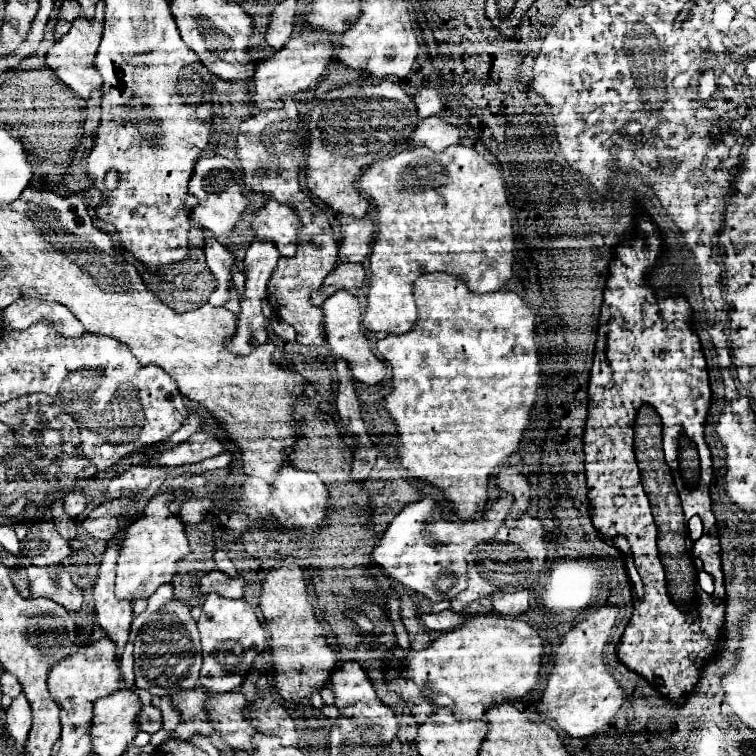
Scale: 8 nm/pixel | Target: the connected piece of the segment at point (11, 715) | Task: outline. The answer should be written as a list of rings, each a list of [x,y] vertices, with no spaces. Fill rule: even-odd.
[[[25,694],[13,698],[11,706],[7,708],[7,730],[11,738],[15,740],[15,748],[23,750],[27,734],[31,728],[31,706],[25,698]]]

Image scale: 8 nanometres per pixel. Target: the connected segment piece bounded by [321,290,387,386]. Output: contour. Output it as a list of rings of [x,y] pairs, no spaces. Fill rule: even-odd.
[[[339,290],[335,292],[333,296],[329,296],[323,306],[323,328],[325,328],[325,340],[331,348],[331,356],[335,360],[345,360],[349,364],[349,370],[351,370],[351,376],[353,380],[357,382],[363,382],[363,384],[379,384],[385,374],[387,374],[387,366],[383,360],[379,360],[373,352],[371,352],[371,346],[369,346],[369,340],[365,338],[363,330],[361,330],[361,308],[359,308],[359,302],[357,298],[351,294],[351,292],[345,292],[345,290]]]

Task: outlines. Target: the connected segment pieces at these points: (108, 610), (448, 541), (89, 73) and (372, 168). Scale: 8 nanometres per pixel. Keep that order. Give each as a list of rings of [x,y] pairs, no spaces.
[[[109,544],[107,550],[103,552],[101,574],[95,582],[93,598],[95,598],[95,614],[99,620],[99,626],[109,634],[109,638],[117,644],[117,648],[119,646],[125,648],[133,614],[131,614],[131,600],[119,602],[113,594],[117,556],[119,556],[119,546]]]
[[[421,500],[405,506],[387,526],[387,530],[379,536],[375,550],[371,552],[373,564],[383,570],[385,576],[401,582],[405,588],[431,598],[431,600],[451,600],[459,592],[467,588],[467,567],[469,562],[498,561],[507,562],[511,560],[522,561],[528,558],[528,554],[518,549],[512,553],[505,554],[495,544],[480,544],[469,550],[469,539],[464,538],[462,531],[449,531],[449,534],[430,534],[425,538],[423,534],[427,530],[427,522],[431,520],[431,500]]]
[[[77,18],[71,24],[71,30],[59,42],[55,42],[45,54],[45,66],[51,68],[83,100],[89,100],[91,92],[101,88],[103,84],[99,72],[95,70],[95,52],[99,48],[101,36],[103,36],[103,18],[93,18],[93,20]]]
[[[417,146],[393,158],[377,160],[367,166],[359,178],[359,192],[377,210],[377,238],[369,258],[369,294],[363,326],[369,332],[405,334],[417,320],[413,282],[425,272],[447,272],[461,276],[471,292],[487,294],[501,290],[513,276],[513,262],[517,254],[517,236],[513,234],[513,210],[507,202],[501,172],[485,160],[475,148],[449,146],[443,152]]]

